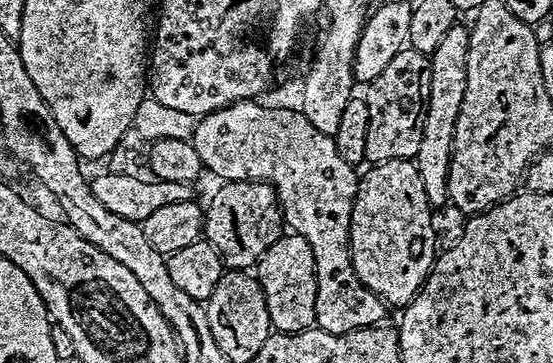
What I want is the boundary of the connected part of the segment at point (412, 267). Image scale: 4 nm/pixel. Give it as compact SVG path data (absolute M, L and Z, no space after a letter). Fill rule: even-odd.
M413 161L379 162L369 169L366 175L361 175L352 204L350 259L363 286L378 295L387 307L404 308L418 295L430 275L430 269L434 267L436 249L434 250L434 218L430 215L432 207L424 192L424 180L420 180L420 172Z

